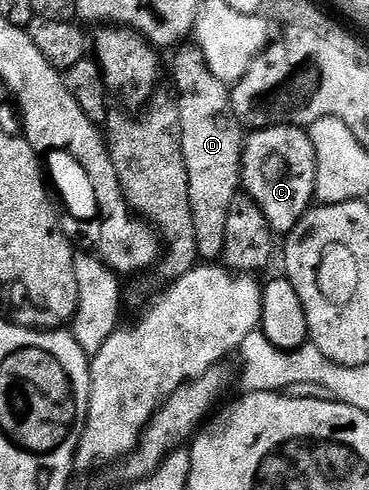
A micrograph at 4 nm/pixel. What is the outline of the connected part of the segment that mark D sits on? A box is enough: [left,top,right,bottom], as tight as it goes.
[173,50,243,261]

